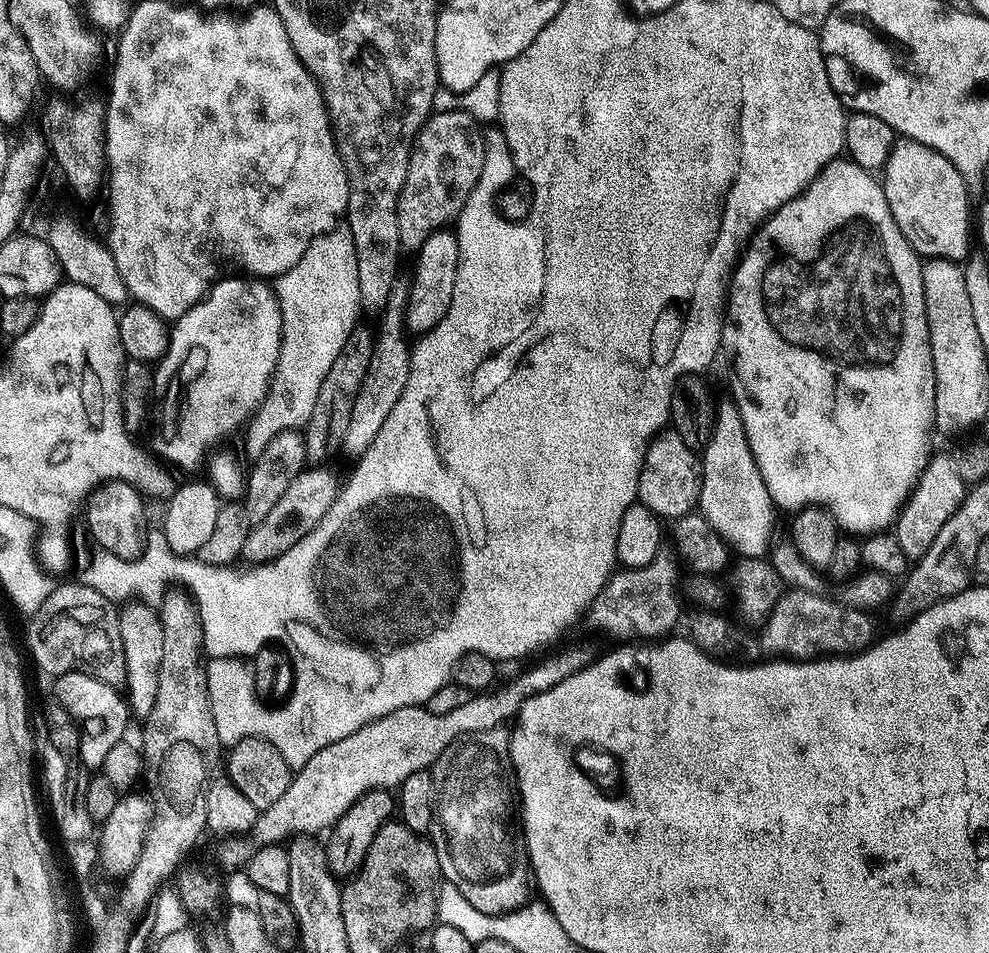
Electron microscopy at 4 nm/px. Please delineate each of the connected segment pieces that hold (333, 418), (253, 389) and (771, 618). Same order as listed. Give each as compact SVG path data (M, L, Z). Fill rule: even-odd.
M364 322L357 323L354 330L350 330L350 338L346 338L346 346L338 353L338 358L334 361L334 366L326 373L325 381L319 387L318 398L314 403L313 413L306 427L303 429L304 448L308 452L308 460L312 462L324 462L327 456L332 456L343 445L344 435L350 427L350 413L354 411L354 398L358 398L358 386L362 386L362 378L366 378L366 370L370 367L370 354L374 354L374 342L376 337L373 329L367 328Z
M225 278L216 281L204 299L197 302L186 314L182 314L171 325L168 333L168 348L164 351L164 357L155 365L154 384L164 388L164 397L156 408L156 429L152 432L151 451L165 465L173 469L181 468L184 472L196 472L208 460L208 455L219 446L223 440L228 440L236 431L243 429L245 425L256 415L260 404L268 397L268 390L272 385L272 378L276 373L276 363L279 360L280 343L283 340L282 314L279 308L279 298L276 297L273 285L260 278Z
M799 590L781 595L775 609L763 621L764 629L758 632L761 649L780 658L806 660L862 652L873 643L872 620L867 611L845 610L835 599L827 600L820 595Z

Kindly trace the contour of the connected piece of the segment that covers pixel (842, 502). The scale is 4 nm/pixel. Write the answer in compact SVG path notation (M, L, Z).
M837 158L828 163L824 169L810 182L810 186L802 194L798 194L786 206L779 208L774 215L768 217L755 232L752 233L751 240L748 241L738 263L731 273L730 279L726 284L726 307L724 310L724 334L722 337L722 348L732 359L732 392L730 398L738 406L742 414L742 426L746 426L746 438L750 442L750 450L754 454L754 462L762 474L762 482L766 482L766 490L770 494L773 505L777 509L810 508L819 506L828 509L832 517L841 529L848 534L871 534L883 532L895 521L900 514L900 509L904 507L904 502L912 492L913 486L918 482L922 470L927 466L930 459L928 447L932 444L935 418L935 372L934 362L931 360L930 334L927 328L926 298L923 297L923 270L921 257L916 255L915 250L906 242L902 230L898 230L898 222L894 222L894 214L890 214L890 206L886 202L883 183L873 173L867 172L862 166L858 166L853 160L847 158Z

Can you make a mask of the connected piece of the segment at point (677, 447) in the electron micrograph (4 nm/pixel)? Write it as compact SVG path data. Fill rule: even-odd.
M661 431L648 441L636 491L639 503L645 504L653 514L669 522L689 515L700 503L701 471L701 457L690 446L686 446L676 432Z

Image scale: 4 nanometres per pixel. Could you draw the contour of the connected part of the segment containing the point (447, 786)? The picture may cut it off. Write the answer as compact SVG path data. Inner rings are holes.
M504 726L477 732L474 738L465 739L455 749L456 757L444 780L442 776L436 801L438 828L440 824L444 831L444 844L448 847L440 852L443 879L458 886L470 906L491 916L523 908L530 900L528 861L517 843L515 846L510 840L508 830L510 794L512 795L509 739L509 729Z

